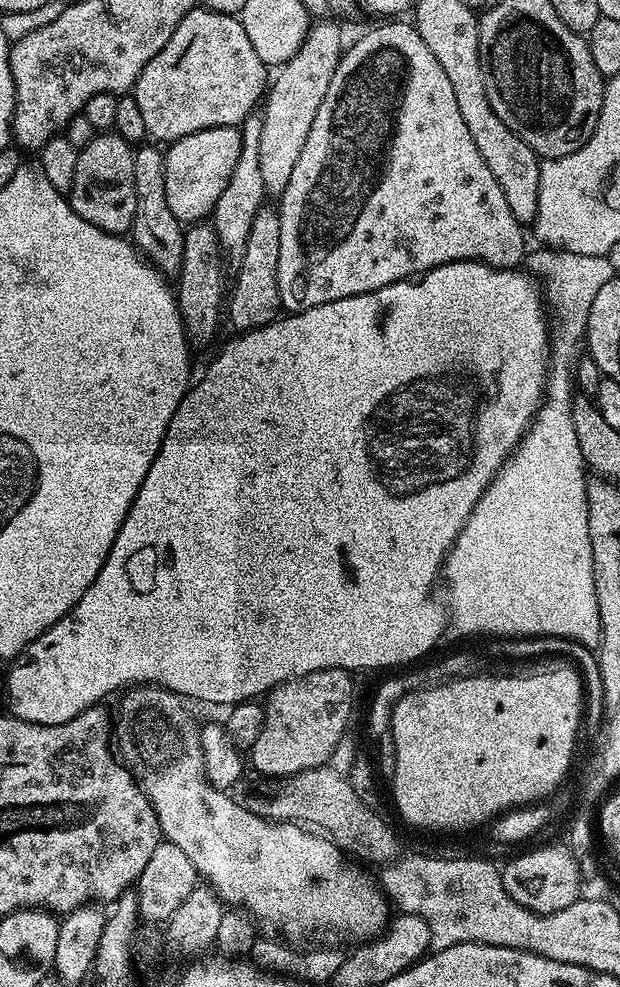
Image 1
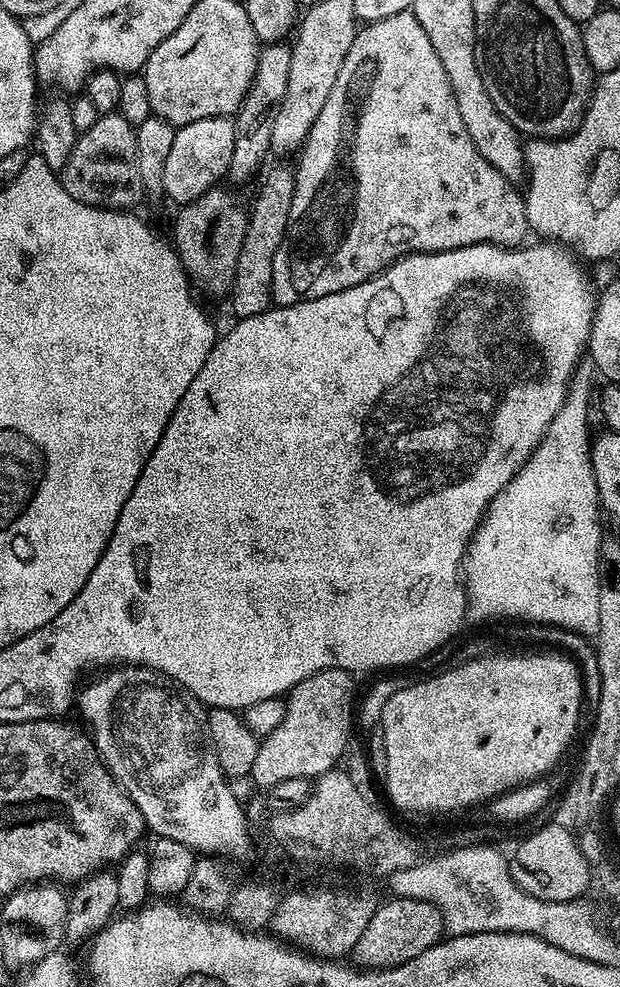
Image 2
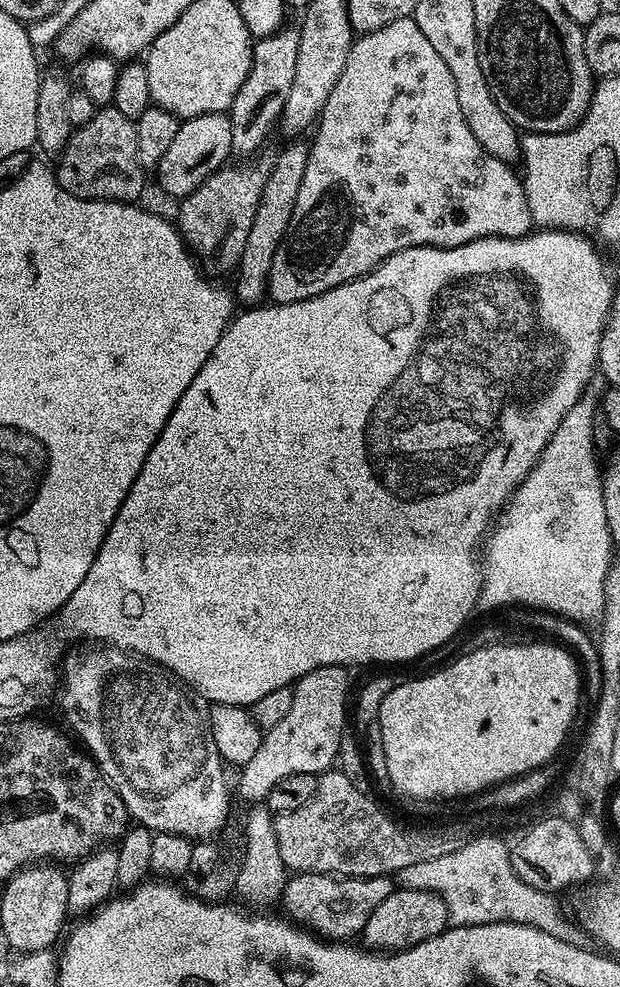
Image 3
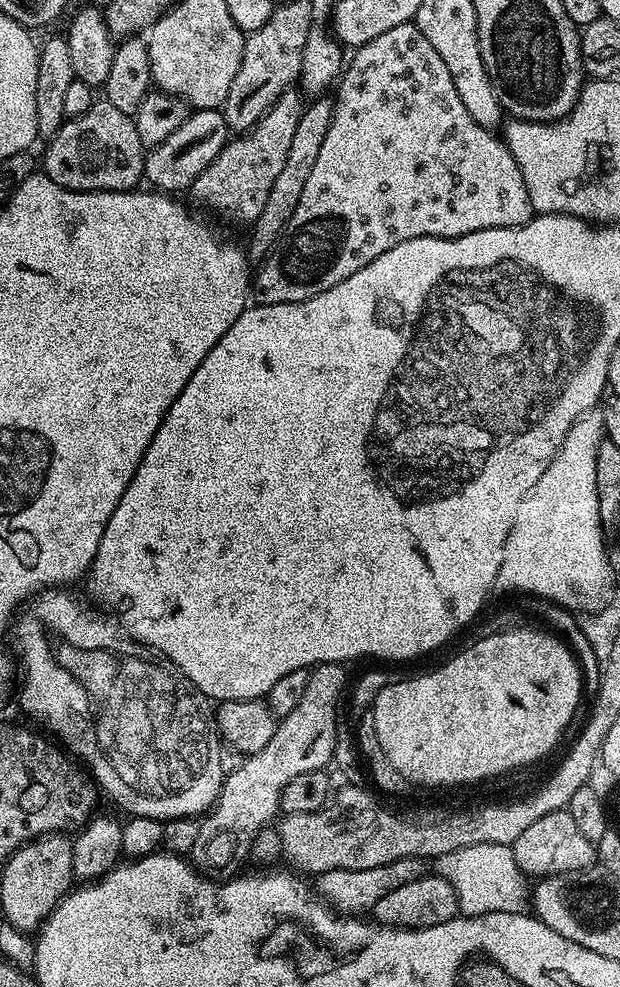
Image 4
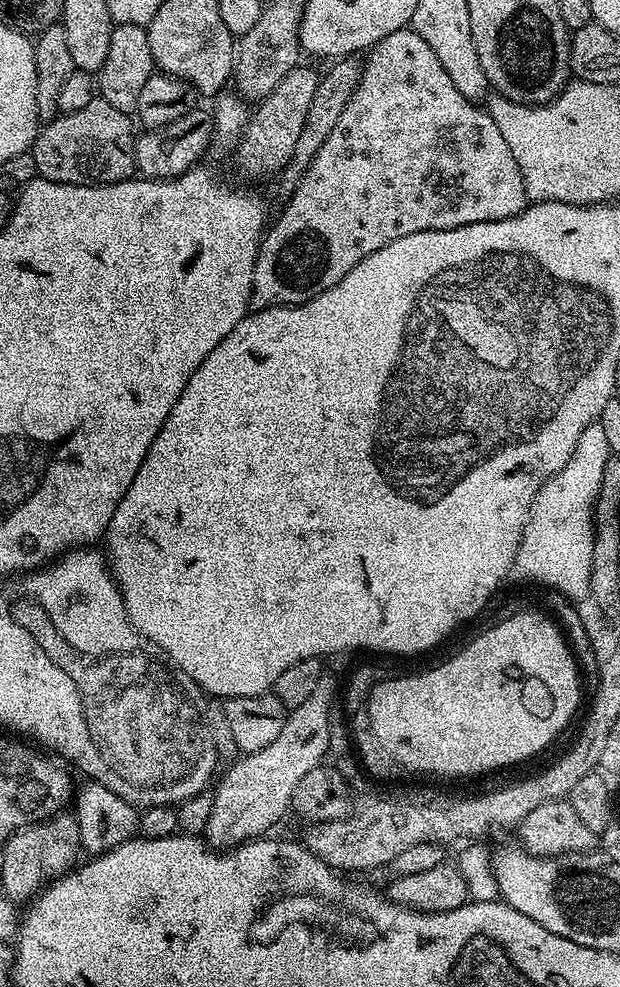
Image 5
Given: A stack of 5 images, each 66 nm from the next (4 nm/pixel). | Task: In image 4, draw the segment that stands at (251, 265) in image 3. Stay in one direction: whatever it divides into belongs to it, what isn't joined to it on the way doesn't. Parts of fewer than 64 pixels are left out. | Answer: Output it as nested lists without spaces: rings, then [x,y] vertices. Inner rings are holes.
[[[327,95],[315,97],[300,113],[298,127],[294,130],[294,139],[290,142],[290,150],[286,153],[286,162],[274,178],[274,186],[270,186],[270,194],[266,197],[266,206],[262,206],[262,214],[250,225],[252,237],[246,243],[246,255],[249,261],[260,262],[272,251],[276,240],[282,234],[290,214],[298,207],[298,198],[302,198],[302,186],[306,186],[306,178],[310,178],[310,170],[314,170],[314,161],[322,150],[322,141],[326,138],[326,130],[332,121],[333,101]]]

